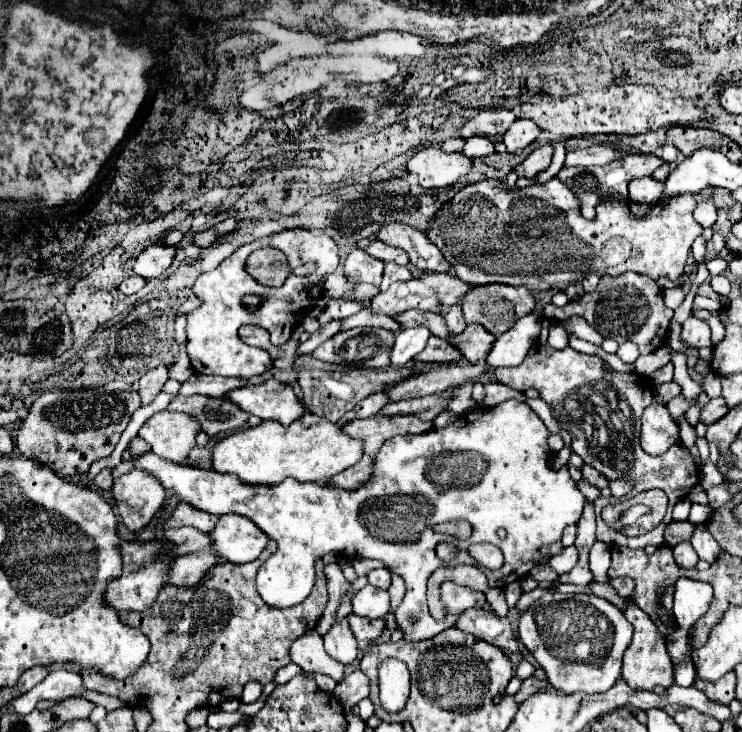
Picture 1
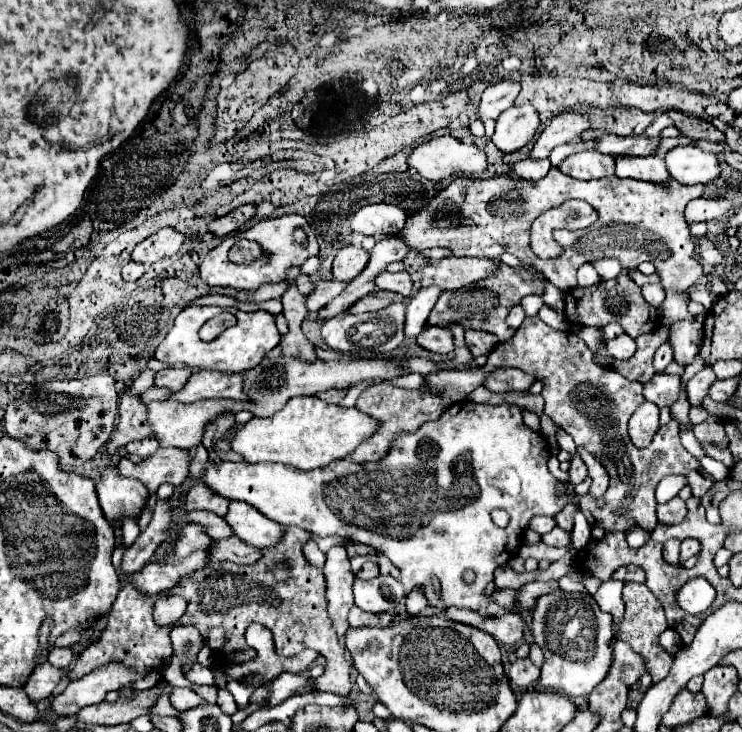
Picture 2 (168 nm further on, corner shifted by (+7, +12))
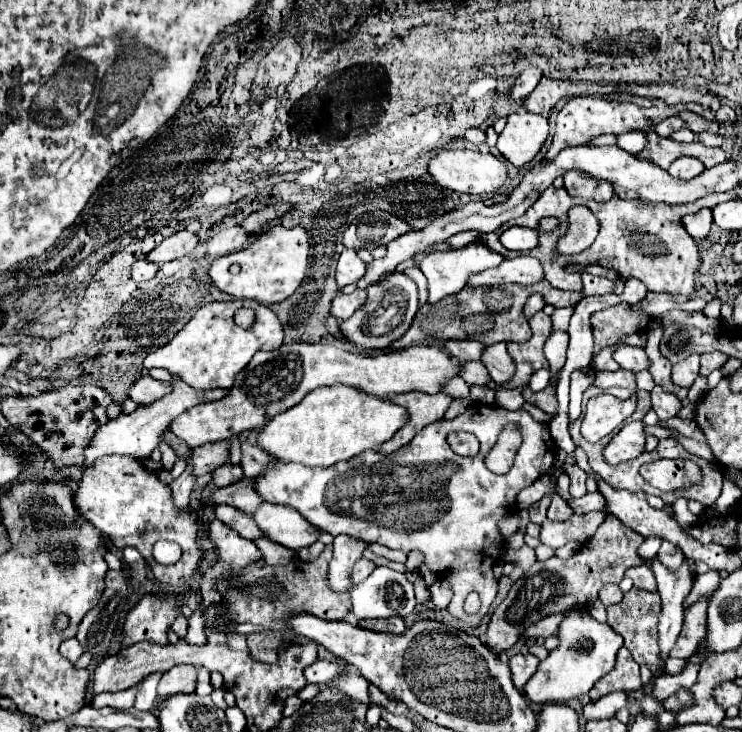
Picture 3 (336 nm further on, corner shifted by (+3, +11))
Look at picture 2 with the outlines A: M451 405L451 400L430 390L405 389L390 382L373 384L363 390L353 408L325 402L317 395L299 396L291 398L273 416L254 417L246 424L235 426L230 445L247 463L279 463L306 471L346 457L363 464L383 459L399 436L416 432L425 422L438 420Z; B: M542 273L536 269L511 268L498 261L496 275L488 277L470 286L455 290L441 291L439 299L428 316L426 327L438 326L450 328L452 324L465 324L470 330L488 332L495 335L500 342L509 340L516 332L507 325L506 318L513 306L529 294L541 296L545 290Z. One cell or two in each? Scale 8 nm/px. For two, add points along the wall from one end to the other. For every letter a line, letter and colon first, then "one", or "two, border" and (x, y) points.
A: two, border (354, 407), (374, 417), (379, 424), (374, 434), (367, 437), (349, 456)
B: one

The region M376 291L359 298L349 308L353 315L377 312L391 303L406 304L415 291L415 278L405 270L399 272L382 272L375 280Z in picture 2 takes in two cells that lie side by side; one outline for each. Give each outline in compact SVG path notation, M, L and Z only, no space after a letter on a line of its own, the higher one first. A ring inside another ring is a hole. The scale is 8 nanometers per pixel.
M405 270L394 273L384 271L377 276L375 287L376 289L396 292L409 300L415 291L415 278Z
M376 289L376 291L370 292L366 294L366 296L363 296L363 298L356 300L349 308L348 313L356 315L367 312L377 312L390 306L391 303L406 304L407 299L390 290Z

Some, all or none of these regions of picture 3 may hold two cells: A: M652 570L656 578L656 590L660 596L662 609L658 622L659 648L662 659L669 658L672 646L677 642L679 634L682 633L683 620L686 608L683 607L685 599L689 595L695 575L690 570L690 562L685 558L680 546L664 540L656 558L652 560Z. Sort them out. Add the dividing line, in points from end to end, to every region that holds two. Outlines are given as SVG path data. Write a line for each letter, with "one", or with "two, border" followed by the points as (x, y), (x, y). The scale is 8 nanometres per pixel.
A: two, border (655, 558), (671, 569), (677, 568), (686, 559)

